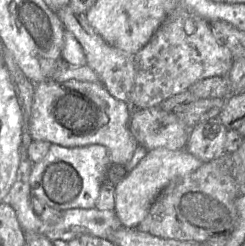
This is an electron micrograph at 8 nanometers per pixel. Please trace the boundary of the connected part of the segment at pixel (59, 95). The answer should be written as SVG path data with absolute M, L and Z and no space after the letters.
M46 80L35 84L29 119L29 133L33 141L46 141L63 147L82 147L92 144L107 148L111 163L127 164L139 145L129 131L130 105L114 98L101 82Z

